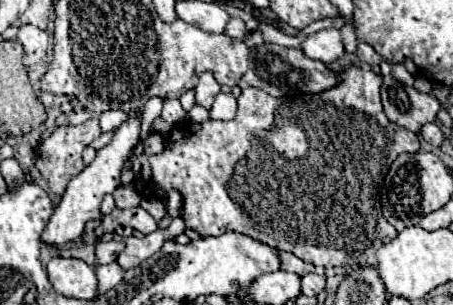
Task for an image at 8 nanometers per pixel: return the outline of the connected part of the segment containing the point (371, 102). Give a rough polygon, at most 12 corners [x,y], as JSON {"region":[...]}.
{"region":[[350,65],[306,103],[248,87],[178,123],[150,187],[314,267],[376,267],[420,151]]}

